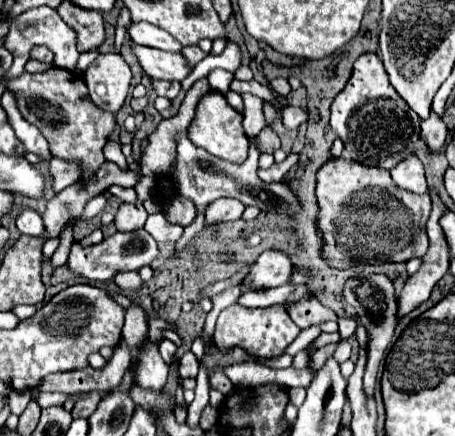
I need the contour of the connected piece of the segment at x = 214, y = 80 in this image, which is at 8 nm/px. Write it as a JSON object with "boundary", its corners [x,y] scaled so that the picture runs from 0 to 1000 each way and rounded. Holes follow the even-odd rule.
{"boundary":[[[470,158],[455,174],[462,200],[490,216],[495,216],[495,209],[499,209],[499,204],[503,204],[501,195],[512,183],[512,179],[514,177],[508,167],[490,158]],[[495,190],[501,190],[501,195],[495,195]]]}

